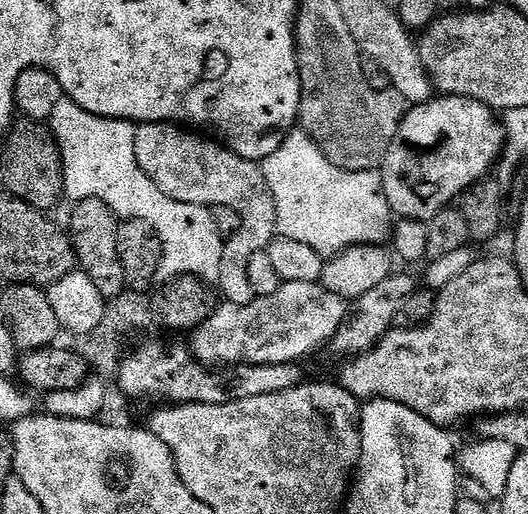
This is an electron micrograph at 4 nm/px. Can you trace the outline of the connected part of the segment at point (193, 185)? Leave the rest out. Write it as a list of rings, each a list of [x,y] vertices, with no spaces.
[[[173,123],[138,124],[133,137],[133,149],[137,153],[137,165],[145,177],[149,177],[149,181],[153,181],[153,185],[165,193],[165,197],[189,205],[219,206],[234,212],[240,219],[235,235],[223,244],[223,256],[219,262],[217,291],[226,302],[249,305],[249,301],[256,299],[253,285],[249,285],[249,257],[262,251],[266,251],[271,258],[280,281],[319,282],[324,256],[319,255],[313,245],[277,237],[277,209],[273,193],[263,175],[262,166],[256,160],[241,157],[214,138],[204,137]]]

